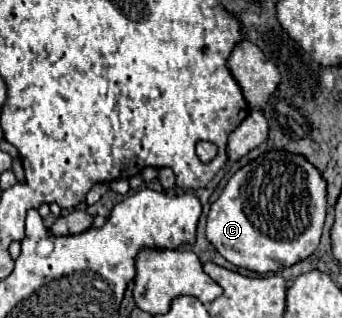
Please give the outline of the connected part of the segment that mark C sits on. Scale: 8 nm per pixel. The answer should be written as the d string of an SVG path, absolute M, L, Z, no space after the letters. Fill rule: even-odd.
M266 151L258 159L238 169L222 189L220 197L210 205L206 219L206 237L232 265L256 273L278 273L298 261L304 261L316 251L324 227L324 217L326 183L320 171L316 171L316 167L312 167L304 155L288 151Z

